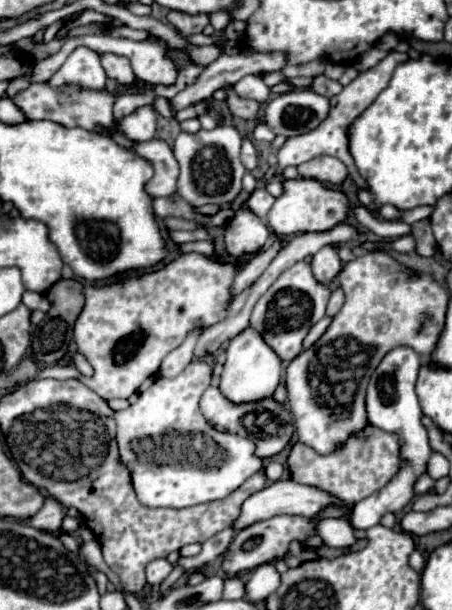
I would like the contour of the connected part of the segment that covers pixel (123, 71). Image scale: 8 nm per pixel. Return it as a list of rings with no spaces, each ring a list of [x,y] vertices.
[[[101,54],[101,64],[107,72],[109,78],[115,78],[117,82],[123,84],[131,84],[135,80],[133,70],[129,66],[129,60],[123,56],[115,56],[115,54]]]

